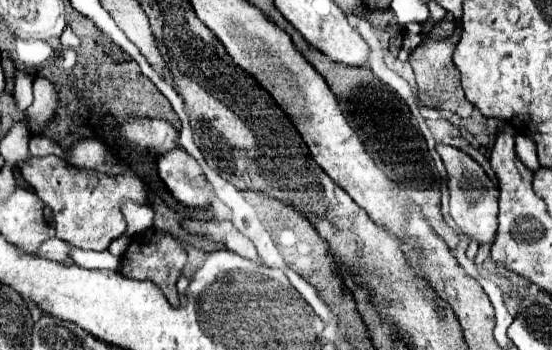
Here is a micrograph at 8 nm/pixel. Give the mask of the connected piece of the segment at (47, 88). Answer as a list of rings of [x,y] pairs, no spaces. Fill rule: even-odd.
[[[35,77],[33,80],[33,97],[33,103],[26,110],[26,115],[31,131],[34,135],[39,136],[55,114],[58,93],[55,85],[49,79]]]

